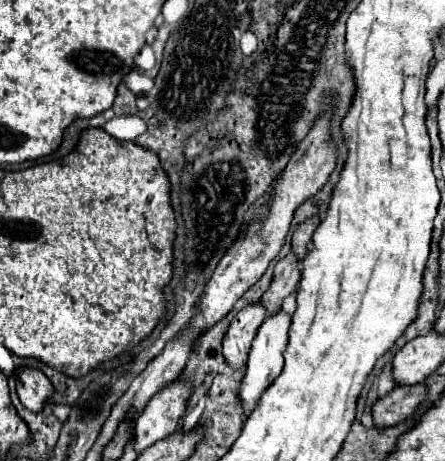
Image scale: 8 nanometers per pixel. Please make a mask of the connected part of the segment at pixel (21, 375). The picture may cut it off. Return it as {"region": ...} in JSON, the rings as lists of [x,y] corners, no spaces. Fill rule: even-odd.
{"region":[[[30,367],[18,369],[16,377],[18,377],[16,379],[18,397],[20,397],[22,405],[30,411],[36,411],[36,413],[42,411],[56,393],[50,379],[38,369],[30,369]]]}

